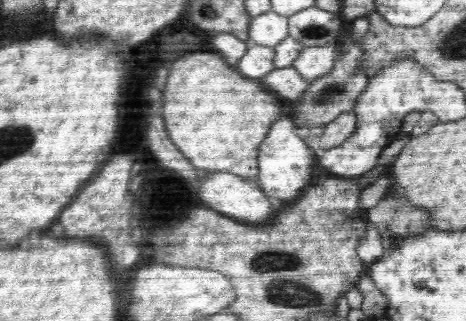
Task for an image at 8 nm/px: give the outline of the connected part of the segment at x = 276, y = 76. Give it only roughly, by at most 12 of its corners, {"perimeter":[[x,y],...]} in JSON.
{"perimeter":[[292,66],[259,80],[286,100],[298,100],[311,82]]}

